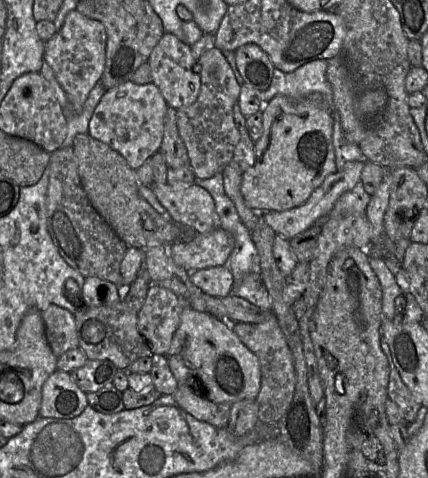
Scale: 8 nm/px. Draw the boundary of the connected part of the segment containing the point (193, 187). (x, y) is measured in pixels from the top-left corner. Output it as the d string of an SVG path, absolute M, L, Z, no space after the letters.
M153 183L151 188L161 205L166 209L166 215L183 228L187 228L196 233L208 233L220 227L214 200L210 193L203 187L195 183Z

